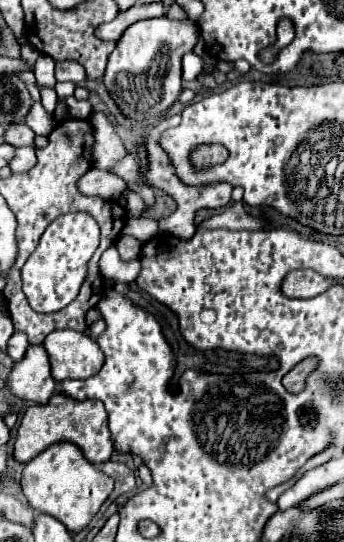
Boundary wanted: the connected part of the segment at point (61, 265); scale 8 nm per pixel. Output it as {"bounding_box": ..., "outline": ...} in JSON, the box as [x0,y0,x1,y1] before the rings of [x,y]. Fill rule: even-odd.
{"bounding_box":[21,211,99,313],"outline":[[[75,211],[75,213],[65,213],[57,217],[43,233],[39,247],[29,257],[21,273],[23,291],[29,299],[29,305],[39,313],[51,313],[71,303],[79,293],[79,285],[87,277],[87,267],[83,267],[83,263],[91,259],[97,247],[99,247],[99,225],[97,221],[93,221],[89,213]],[[83,231],[85,231],[85,237],[83,237]]]}

